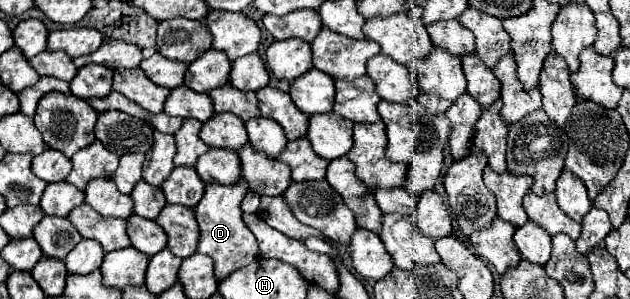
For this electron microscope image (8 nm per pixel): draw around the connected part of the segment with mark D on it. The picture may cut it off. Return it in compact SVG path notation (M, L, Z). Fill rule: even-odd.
M240 177L240 181L234 185L210 183L210 185L206 185L204 197L200 199L198 207L194 209L198 227L200 227L198 251L204 255L210 255L214 259L214 273L216 273L218 281L226 279L234 271L238 271L238 269L246 267L248 263L252 263L254 259L258 259L256 237L244 225L242 209L240 209L240 203L248 191L250 191L250 187L248 187L248 181L244 177Z

